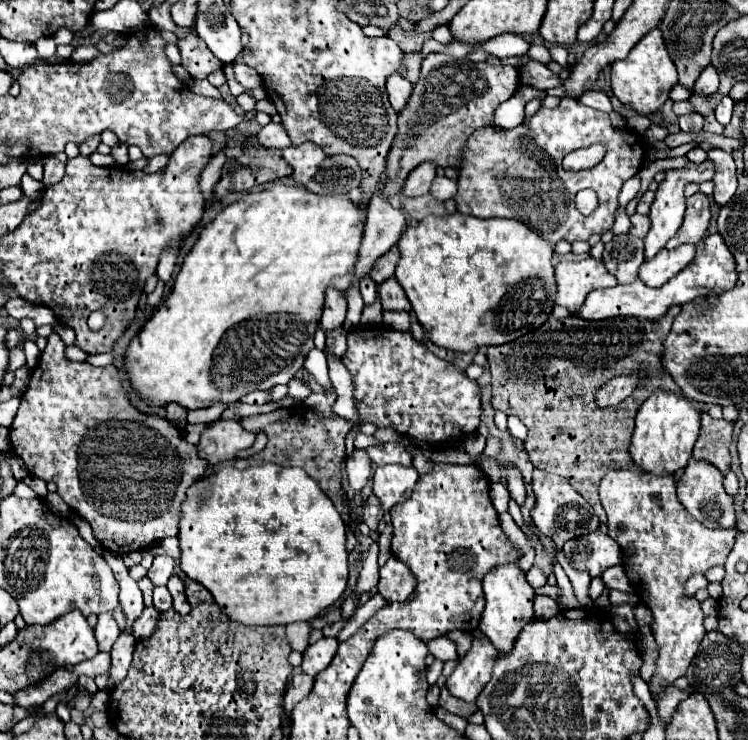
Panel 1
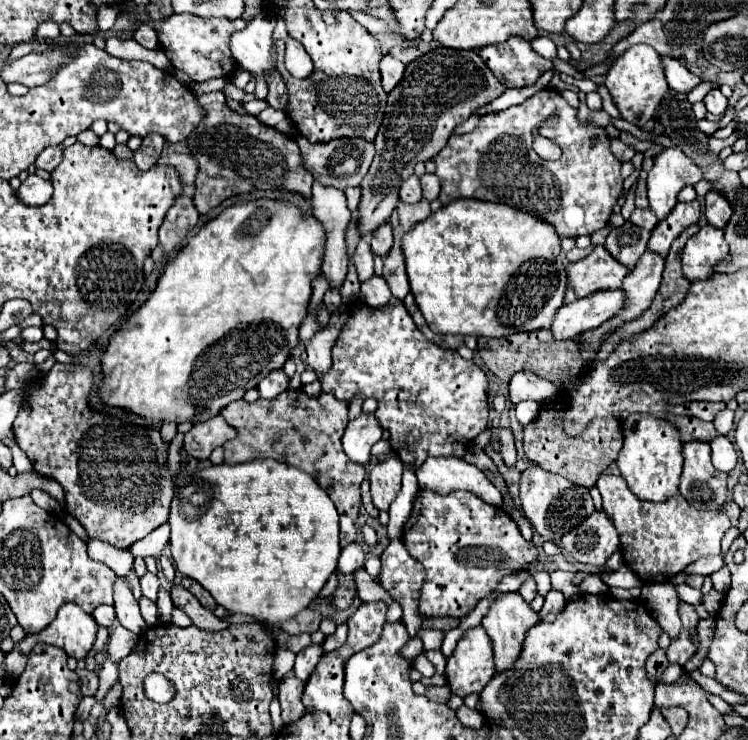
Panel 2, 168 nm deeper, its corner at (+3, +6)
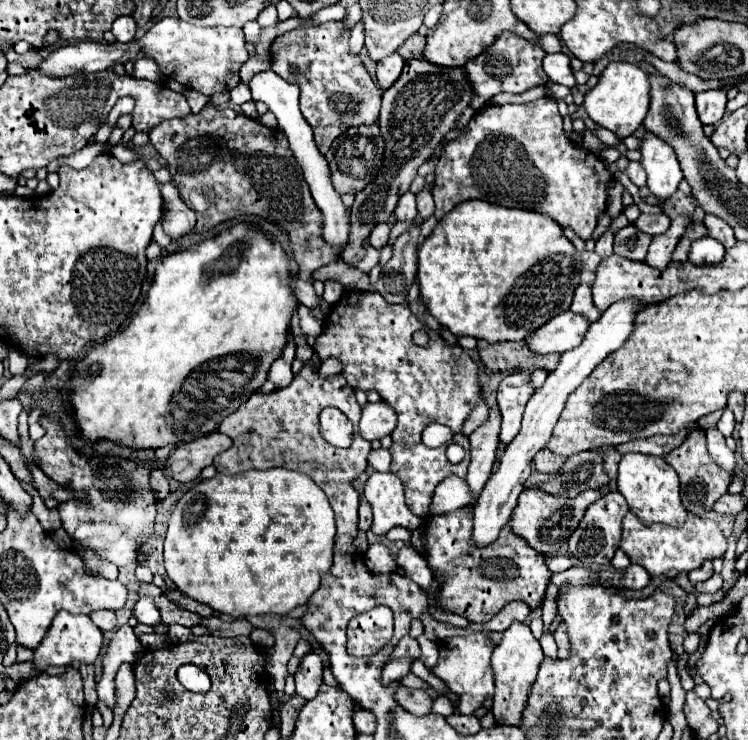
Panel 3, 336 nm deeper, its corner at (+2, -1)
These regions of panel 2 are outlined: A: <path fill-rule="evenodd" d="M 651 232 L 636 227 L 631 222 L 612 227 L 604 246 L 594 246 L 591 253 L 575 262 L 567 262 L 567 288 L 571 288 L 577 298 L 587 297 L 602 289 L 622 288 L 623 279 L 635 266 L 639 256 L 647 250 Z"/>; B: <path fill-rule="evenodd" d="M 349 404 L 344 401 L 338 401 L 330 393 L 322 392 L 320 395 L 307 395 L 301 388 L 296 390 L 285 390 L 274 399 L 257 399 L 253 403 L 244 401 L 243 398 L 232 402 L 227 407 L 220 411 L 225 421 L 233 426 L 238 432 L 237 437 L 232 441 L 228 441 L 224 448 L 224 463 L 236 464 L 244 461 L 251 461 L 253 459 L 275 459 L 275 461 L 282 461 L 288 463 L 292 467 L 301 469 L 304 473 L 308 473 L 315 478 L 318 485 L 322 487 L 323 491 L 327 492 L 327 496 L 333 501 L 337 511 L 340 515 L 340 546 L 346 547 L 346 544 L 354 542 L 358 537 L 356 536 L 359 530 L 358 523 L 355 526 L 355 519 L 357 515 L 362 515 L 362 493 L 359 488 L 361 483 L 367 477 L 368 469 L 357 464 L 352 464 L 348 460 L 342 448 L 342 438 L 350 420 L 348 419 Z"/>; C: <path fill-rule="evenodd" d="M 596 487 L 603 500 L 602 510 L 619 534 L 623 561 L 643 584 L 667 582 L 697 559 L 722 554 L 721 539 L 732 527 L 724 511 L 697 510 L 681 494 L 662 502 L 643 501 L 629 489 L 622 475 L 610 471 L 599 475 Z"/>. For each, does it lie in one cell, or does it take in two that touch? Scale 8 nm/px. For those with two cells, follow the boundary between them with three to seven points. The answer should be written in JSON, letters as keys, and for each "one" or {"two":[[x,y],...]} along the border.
{"A":{"two":[[604,246],[620,264],[629,270]]},"B":"one","C":"one"}

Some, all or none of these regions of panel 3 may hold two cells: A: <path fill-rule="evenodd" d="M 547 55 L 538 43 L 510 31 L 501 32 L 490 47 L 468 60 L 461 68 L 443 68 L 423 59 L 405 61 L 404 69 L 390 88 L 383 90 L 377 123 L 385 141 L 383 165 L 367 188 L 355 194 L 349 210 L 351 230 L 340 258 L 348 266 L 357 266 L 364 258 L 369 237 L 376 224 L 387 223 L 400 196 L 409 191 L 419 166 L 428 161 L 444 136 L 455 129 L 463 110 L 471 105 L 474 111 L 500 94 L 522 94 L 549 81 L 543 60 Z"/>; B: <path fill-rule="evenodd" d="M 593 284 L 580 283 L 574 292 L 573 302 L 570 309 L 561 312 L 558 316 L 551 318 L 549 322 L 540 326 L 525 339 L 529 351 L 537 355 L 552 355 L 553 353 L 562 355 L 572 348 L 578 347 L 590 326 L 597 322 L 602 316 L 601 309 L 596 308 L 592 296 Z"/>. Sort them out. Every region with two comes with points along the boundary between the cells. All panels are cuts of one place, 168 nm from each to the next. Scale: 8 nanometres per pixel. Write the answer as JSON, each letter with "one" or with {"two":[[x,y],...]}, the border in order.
{"A":{"two":[[463,67],[463,74],[472,92],[470,104]]},"B":{"two":[[568,309],[582,315],[591,324]]}}

